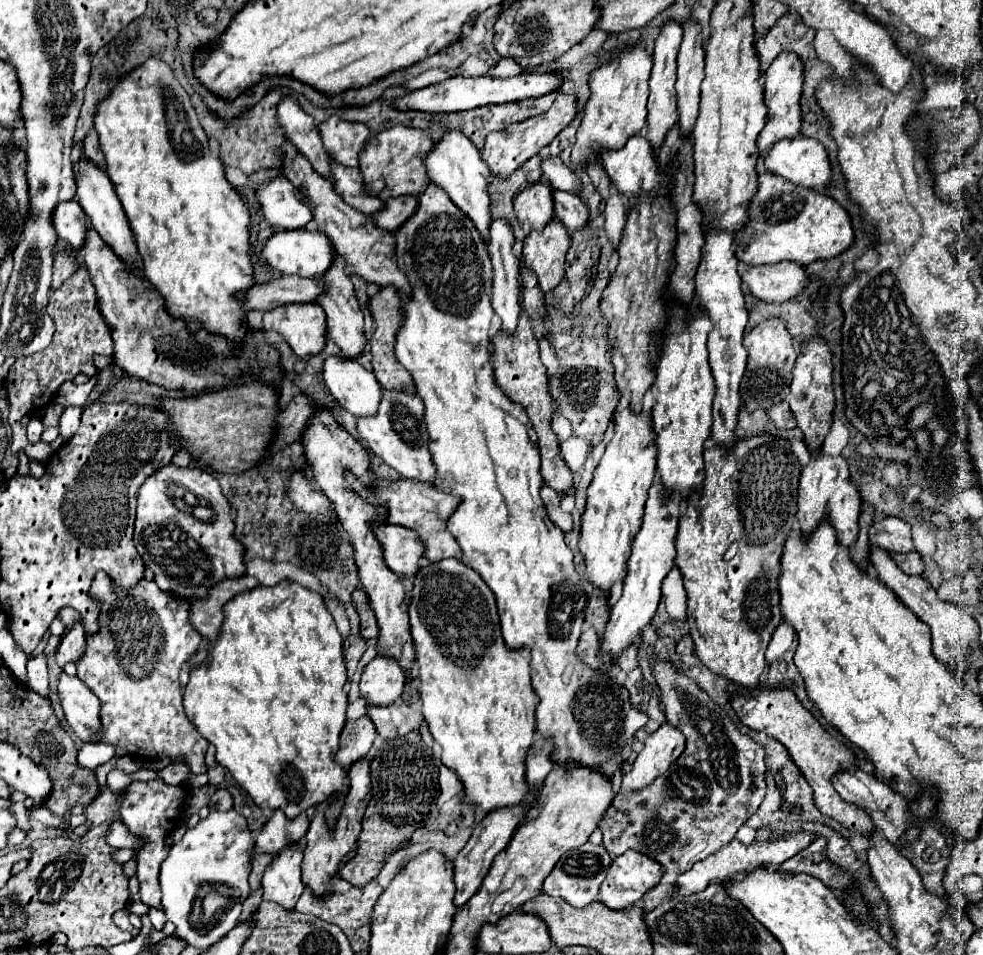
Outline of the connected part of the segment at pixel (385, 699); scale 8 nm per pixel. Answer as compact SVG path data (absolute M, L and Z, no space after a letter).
M375 657L363 671L359 695L367 705L387 707L395 703L405 687L405 675L395 659Z

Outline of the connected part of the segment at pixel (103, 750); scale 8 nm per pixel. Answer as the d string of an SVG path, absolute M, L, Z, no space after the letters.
M83 743L77 755L77 763L83 769L95 769L97 765L115 757L115 747L105 743Z

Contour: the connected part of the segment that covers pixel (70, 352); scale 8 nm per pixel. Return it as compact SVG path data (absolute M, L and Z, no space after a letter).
M81 263L81 269L75 271L71 275L71 279L67 283L63 283L63 287L59 287L59 291L51 293L47 313L55 321L55 335L53 335L51 345L39 353L17 359L5 379L5 389L7 389L7 397L9 397L9 405L11 405L11 415L9 415L9 423L12 428L11 450L13 453L17 453L19 449L23 449L28 458L39 461L48 459L53 451L50 445L42 440L35 444L29 443L26 439L26 429L20 424L23 415L27 415L35 409L45 409L53 401L57 387L63 381L73 379L77 373L85 373L87 377L93 377L97 373L97 367L93 363L95 353L113 355L111 329L107 327L107 323L97 307L95 287L93 287L83 263Z

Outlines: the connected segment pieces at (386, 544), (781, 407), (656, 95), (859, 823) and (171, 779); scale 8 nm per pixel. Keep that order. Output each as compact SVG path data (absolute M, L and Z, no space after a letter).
M375 525L373 527L375 537L379 539L383 547L383 555L391 571L403 577L413 577L415 567L421 563L423 555L423 543L419 539L419 533L401 527L401 525Z
M787 401L779 403L777 407L771 407L771 411L767 411L767 415L777 429L793 429L797 425L795 417L791 415L791 409L789 409Z
M671 21L665 23L661 29L661 35L655 41L655 51L653 51L653 71L651 71L651 81L649 81L649 103L647 103L647 141L651 143L653 149L661 147L665 141L665 135L675 127L677 121L677 99L675 99L675 79L677 79L677 53L681 45L683 29L679 23Z
M769 689L769 691L761 691L755 697L737 695L731 699L731 707L735 709L735 713L743 725L747 725L749 729L755 729L755 731L763 731L787 747L795 765L801 769L803 777L813 787L815 805L823 815L833 817L849 831L857 831L861 835L871 835L871 831L875 827L871 817L861 807L843 801L831 783L833 775L857 767L857 757L855 757L853 749L847 747L845 743L841 743L839 739L835 739L831 733L827 733L821 727L821 723L795 699L795 695L789 689Z
M180 762L175 765L170 763L158 773L167 784L180 785L189 777L190 770L184 762Z

